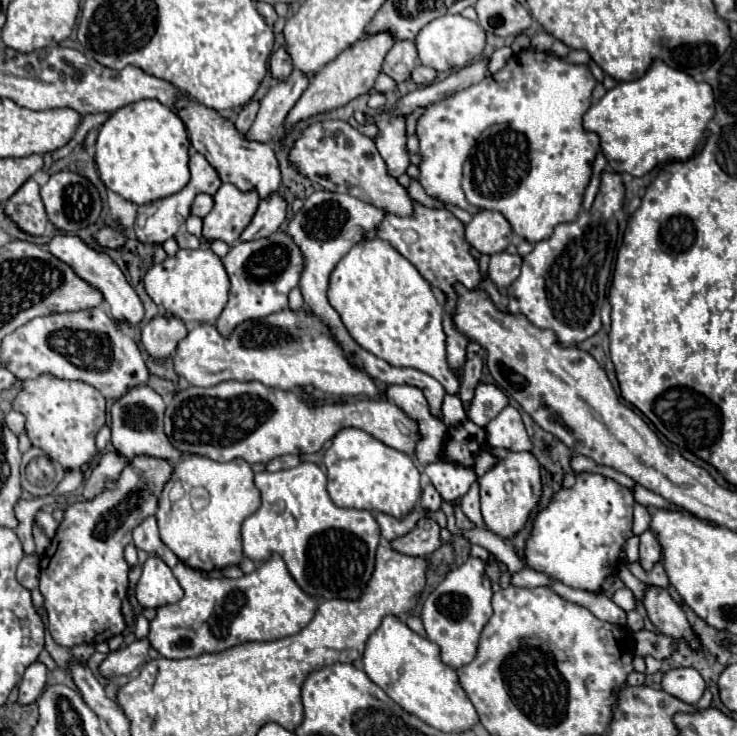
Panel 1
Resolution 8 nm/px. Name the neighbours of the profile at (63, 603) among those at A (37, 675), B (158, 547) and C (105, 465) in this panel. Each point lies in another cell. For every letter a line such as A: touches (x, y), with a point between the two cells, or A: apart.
A: apart
B: touches (138, 524)
C: touches (104, 482)

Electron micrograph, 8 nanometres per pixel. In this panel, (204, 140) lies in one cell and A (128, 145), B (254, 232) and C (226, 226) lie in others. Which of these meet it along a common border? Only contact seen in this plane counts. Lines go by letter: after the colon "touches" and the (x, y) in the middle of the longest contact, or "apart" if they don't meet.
A: touches (182, 120)
B: touches (269, 196)
C: touches (243, 190)

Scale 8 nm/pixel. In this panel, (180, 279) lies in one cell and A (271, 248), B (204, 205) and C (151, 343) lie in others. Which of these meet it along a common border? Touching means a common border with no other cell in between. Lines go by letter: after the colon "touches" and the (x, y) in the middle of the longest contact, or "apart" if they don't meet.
A: touches (228, 289)
B: apart
C: touches (178, 318)

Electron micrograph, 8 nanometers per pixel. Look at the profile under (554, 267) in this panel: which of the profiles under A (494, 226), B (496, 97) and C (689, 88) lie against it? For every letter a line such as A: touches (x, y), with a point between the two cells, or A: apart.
A: apart
B: touches (556, 225)
C: touches (614, 172)

